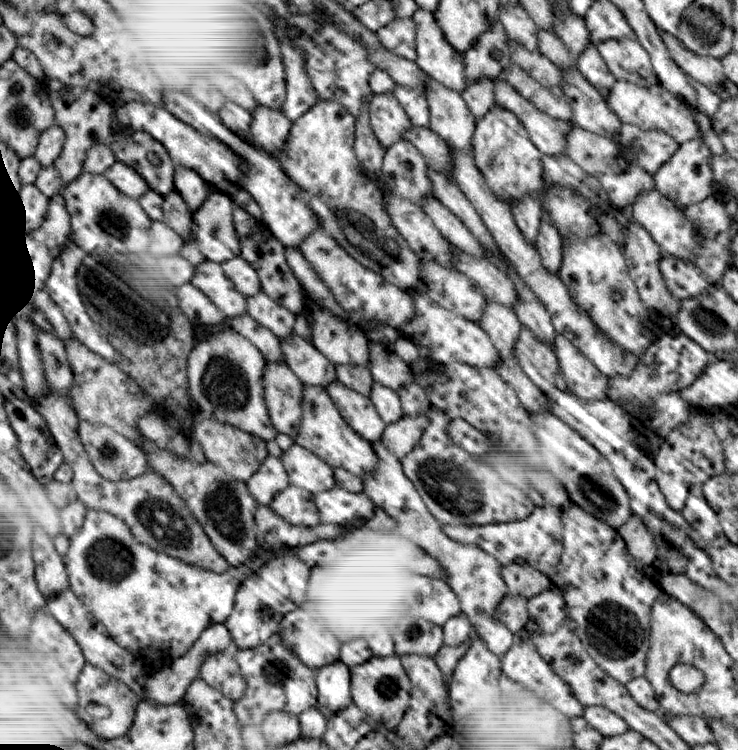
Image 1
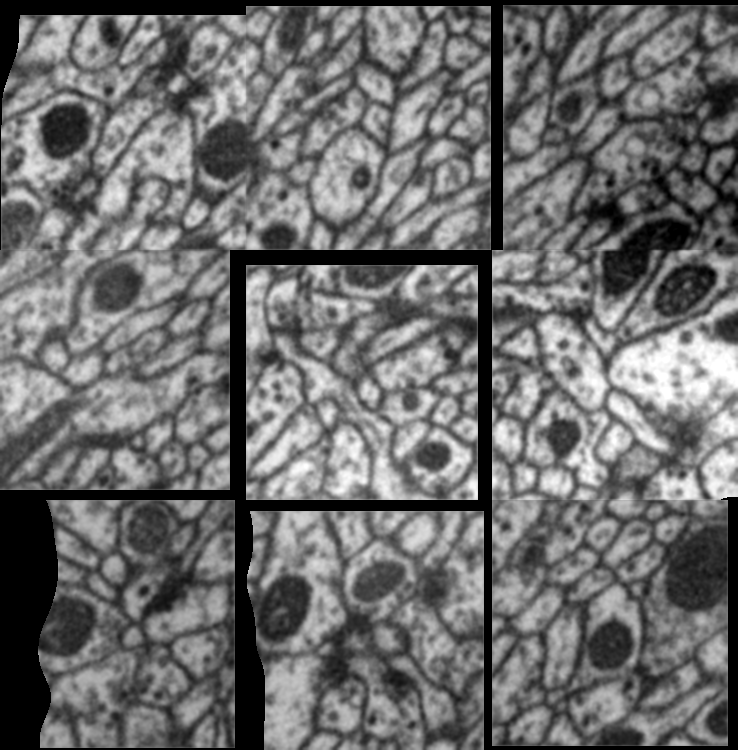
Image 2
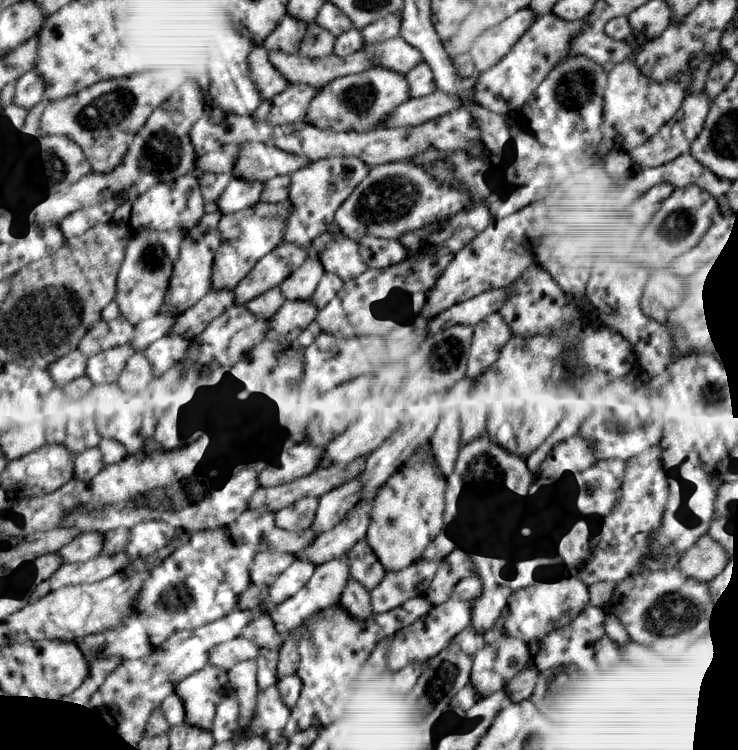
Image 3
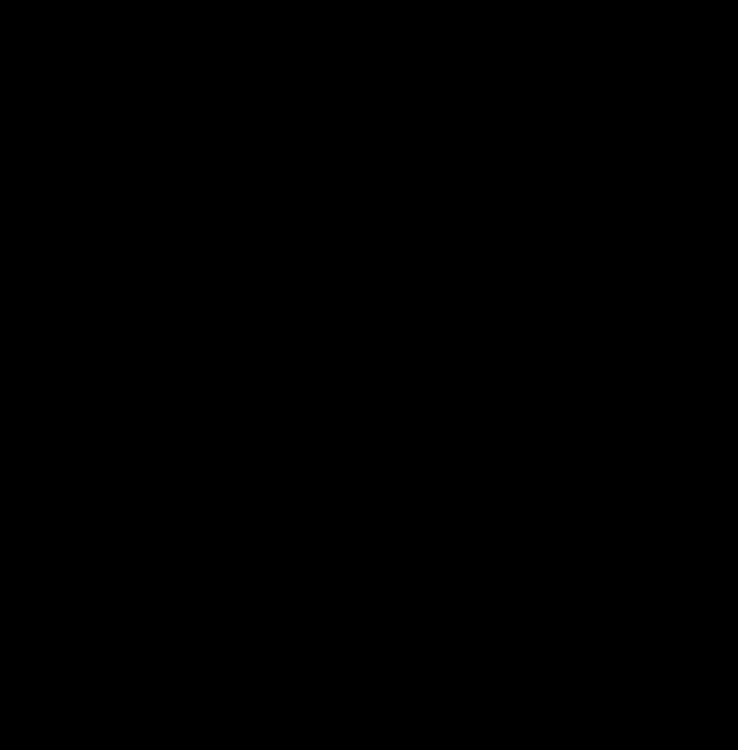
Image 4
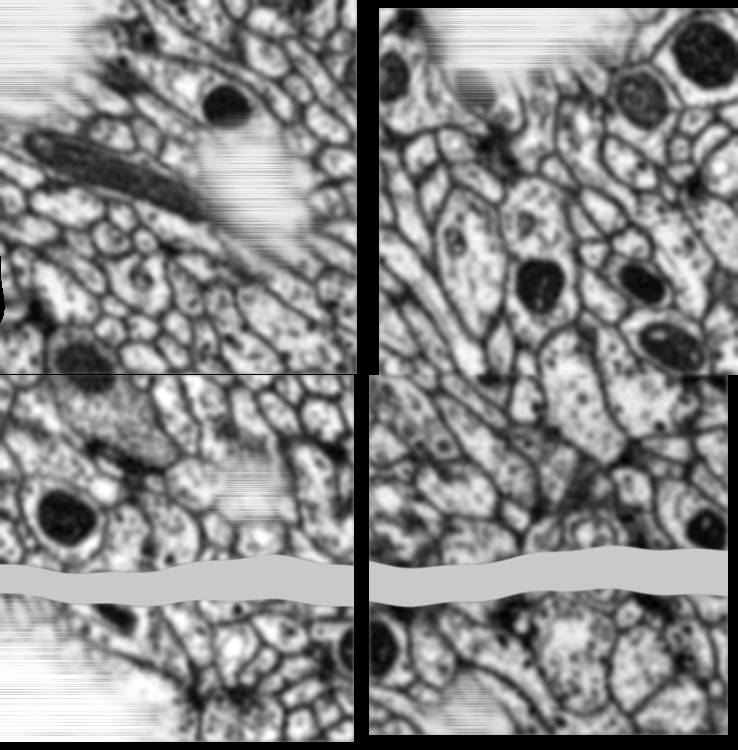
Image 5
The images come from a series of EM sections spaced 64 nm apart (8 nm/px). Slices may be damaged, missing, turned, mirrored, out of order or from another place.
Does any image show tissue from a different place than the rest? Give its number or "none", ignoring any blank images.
none

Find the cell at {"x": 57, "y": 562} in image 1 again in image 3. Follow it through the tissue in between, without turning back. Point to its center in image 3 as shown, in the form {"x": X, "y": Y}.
{"x": 14, "y": 24}

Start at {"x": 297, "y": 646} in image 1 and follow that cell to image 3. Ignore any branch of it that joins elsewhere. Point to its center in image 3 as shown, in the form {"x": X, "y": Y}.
{"x": 286, "y": 36}

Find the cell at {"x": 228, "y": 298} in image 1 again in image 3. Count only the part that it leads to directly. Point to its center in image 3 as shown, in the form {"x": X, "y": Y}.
{"x": 106, "y": 365}

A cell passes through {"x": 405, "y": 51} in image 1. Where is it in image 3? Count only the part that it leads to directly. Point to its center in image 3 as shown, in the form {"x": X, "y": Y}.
{"x": 263, "y": 631}

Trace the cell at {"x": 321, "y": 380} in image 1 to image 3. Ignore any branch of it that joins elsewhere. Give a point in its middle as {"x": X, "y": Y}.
{"x": 190, "y": 323}

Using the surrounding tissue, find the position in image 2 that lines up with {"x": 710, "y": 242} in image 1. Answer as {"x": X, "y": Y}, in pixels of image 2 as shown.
{"x": 131, "y": 741}

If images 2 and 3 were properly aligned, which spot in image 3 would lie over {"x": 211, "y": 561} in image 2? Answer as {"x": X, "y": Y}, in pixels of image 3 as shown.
{"x": 512, "y": 654}

